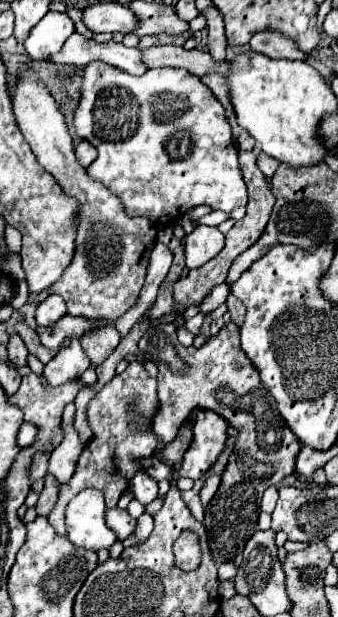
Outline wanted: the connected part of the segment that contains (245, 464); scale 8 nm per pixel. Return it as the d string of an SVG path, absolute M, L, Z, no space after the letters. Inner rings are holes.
M173 321L163 327L149 327L139 341L139 351L145 351L145 357L151 361L159 361L157 395L161 411L155 419L155 433L163 445L177 435L179 423L187 419L191 409L211 409L223 415L229 425L239 429L233 455L229 457L229 465L221 477L219 505L213 505L209 525L205 525L215 561L233 561L239 553L243 553L245 543L257 531L263 491L293 473L295 457L301 445L279 415L275 399L259 379L259 371L241 349L239 327L233 321L227 323L215 337L209 337L203 347L183 347L177 341ZM165 353L175 353L175 359L165 357Z

